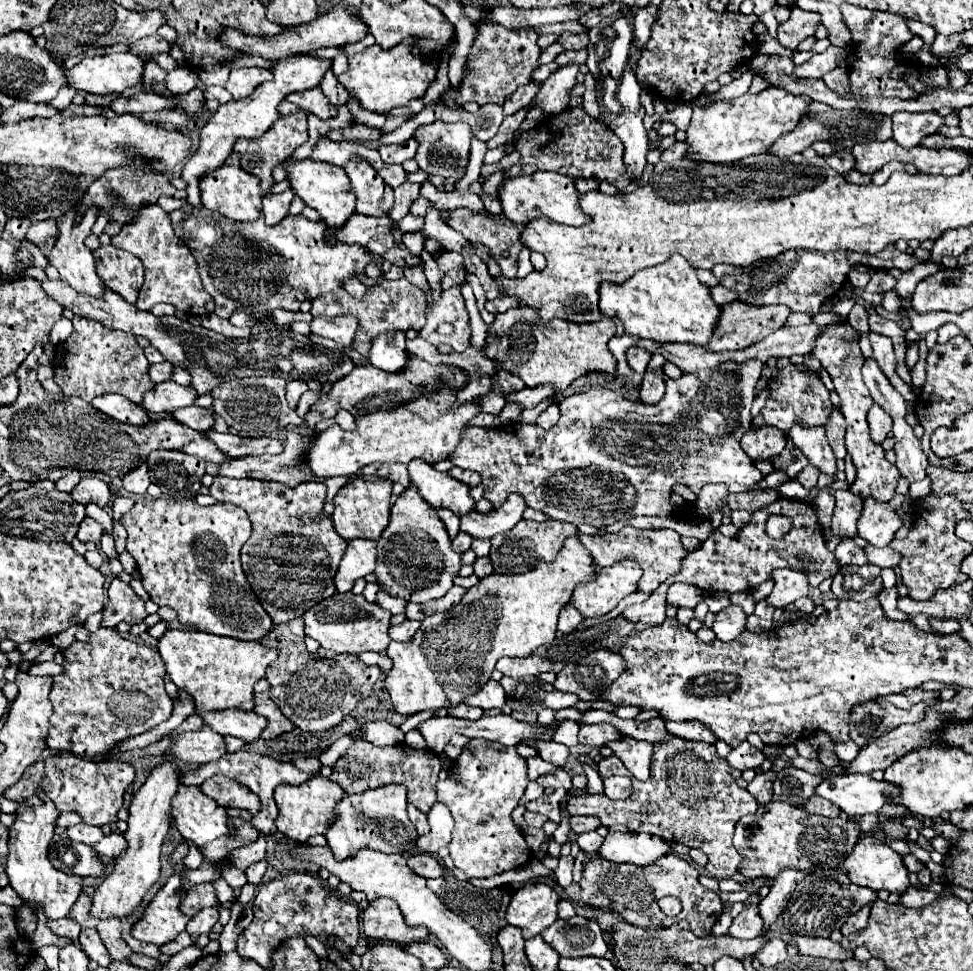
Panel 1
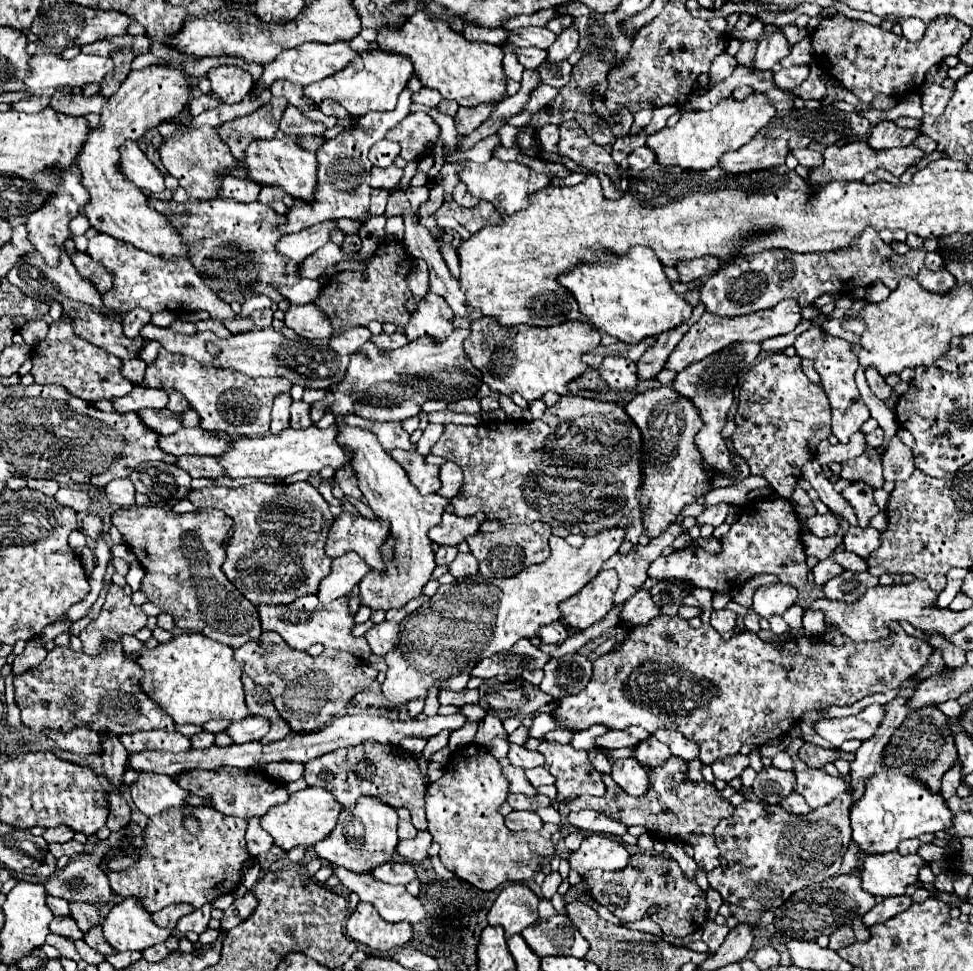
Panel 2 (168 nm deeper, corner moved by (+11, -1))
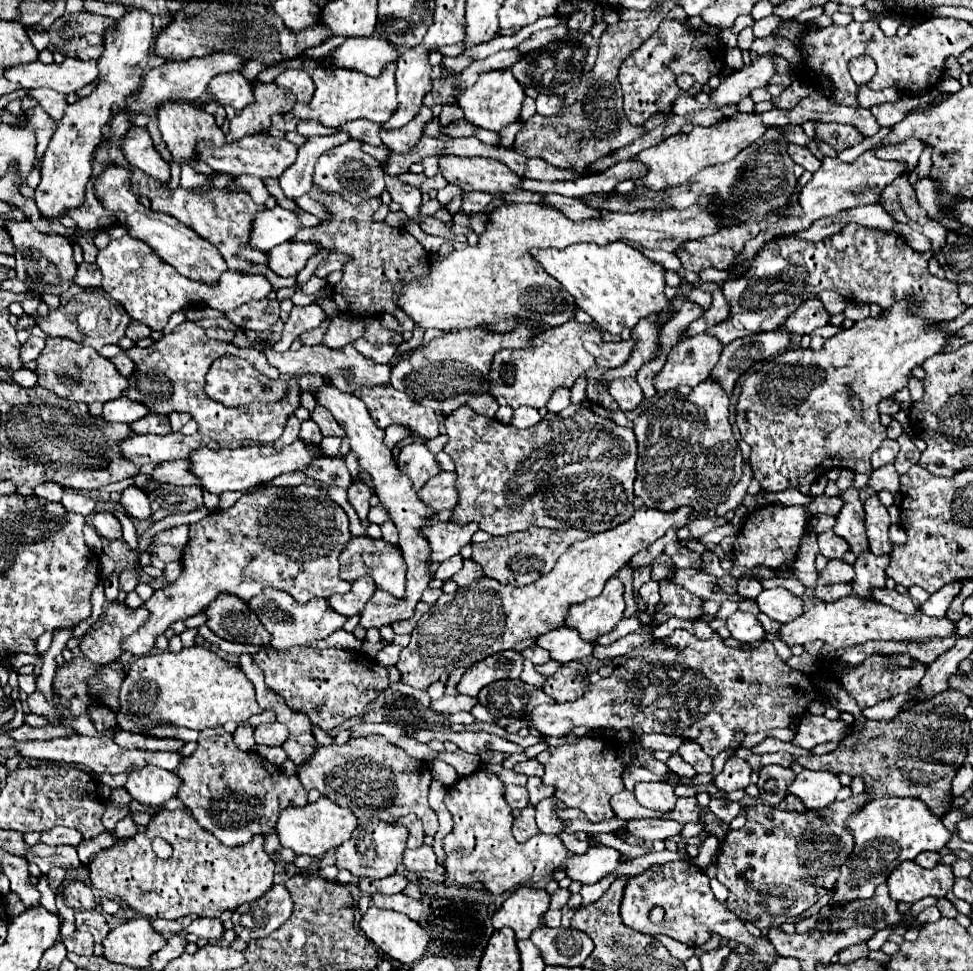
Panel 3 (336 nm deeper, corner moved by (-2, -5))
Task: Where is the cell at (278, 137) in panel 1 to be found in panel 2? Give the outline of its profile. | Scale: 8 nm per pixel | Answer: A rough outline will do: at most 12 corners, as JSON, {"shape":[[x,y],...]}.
{"shape":[[273,96],[259,110],[217,128],[233,158],[243,162],[247,142],[273,138],[287,108]]}

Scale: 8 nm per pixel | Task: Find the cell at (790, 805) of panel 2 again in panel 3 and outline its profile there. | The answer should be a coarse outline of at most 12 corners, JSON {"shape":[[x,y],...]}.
{"shape":[[794,794],[780,802],[780,810],[806,812],[804,802]]}

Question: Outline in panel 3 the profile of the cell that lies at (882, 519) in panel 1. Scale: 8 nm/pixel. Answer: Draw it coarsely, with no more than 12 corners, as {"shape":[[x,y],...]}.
{"shape":[[864,550],[854,564],[854,594],[884,586],[888,554]]}

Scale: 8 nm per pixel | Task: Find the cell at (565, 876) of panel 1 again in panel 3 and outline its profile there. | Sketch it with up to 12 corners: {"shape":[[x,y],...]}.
{"shape":[[558,888],[550,898],[550,908],[566,906],[570,890]]}

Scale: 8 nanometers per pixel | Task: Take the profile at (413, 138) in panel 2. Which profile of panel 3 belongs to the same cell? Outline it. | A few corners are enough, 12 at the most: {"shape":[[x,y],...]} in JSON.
{"shape":[[428,106],[400,130],[382,130],[382,142],[396,154],[416,146],[434,114]]}

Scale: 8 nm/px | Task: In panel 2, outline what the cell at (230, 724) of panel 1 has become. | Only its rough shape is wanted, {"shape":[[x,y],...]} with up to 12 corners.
{"shape":[[247,716],[227,732],[235,744],[261,740],[267,718]]}

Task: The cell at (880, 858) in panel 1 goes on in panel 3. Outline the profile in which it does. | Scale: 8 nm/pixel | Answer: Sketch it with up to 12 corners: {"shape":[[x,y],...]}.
{"shape":[[910,860],[892,870],[886,884],[892,900],[914,904],[946,896],[952,868],[928,870]]}

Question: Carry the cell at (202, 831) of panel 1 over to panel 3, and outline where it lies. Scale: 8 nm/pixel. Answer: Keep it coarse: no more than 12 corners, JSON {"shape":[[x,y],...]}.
{"shape":[[156,766],[132,772],[128,794],[152,810],[184,782]]}

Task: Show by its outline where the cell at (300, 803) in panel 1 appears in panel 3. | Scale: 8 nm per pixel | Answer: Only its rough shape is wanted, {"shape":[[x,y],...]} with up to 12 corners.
{"shape":[[326,796],[284,810],[284,848],[314,858],[336,850],[356,828],[352,810]]}

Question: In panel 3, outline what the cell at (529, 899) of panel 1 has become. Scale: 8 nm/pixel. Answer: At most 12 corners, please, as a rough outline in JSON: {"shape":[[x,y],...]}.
{"shape":[[518,888],[494,914],[494,928],[518,940],[544,926],[550,894]]}

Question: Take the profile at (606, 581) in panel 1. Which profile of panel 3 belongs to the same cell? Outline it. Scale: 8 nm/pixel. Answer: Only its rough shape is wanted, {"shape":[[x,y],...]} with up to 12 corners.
{"shape":[[612,576],[598,598],[568,612],[566,626],[594,642],[624,612],[624,584]]}

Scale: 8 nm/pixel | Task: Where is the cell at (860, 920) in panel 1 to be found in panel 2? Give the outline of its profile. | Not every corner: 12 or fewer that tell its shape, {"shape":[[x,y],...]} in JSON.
{"shape":[[843,926],[829,936],[829,948],[839,950],[855,942],[851,926]]}

